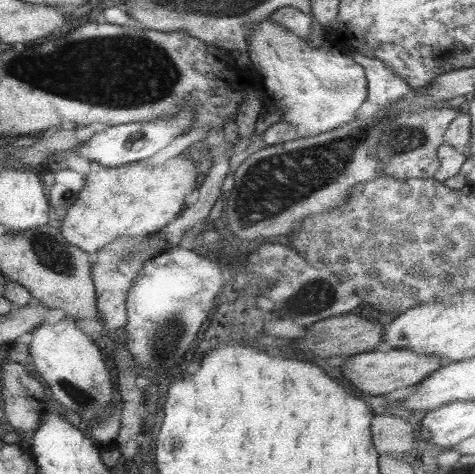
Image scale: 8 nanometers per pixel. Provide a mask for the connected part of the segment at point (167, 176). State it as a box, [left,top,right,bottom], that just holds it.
[58,153,195,255]

